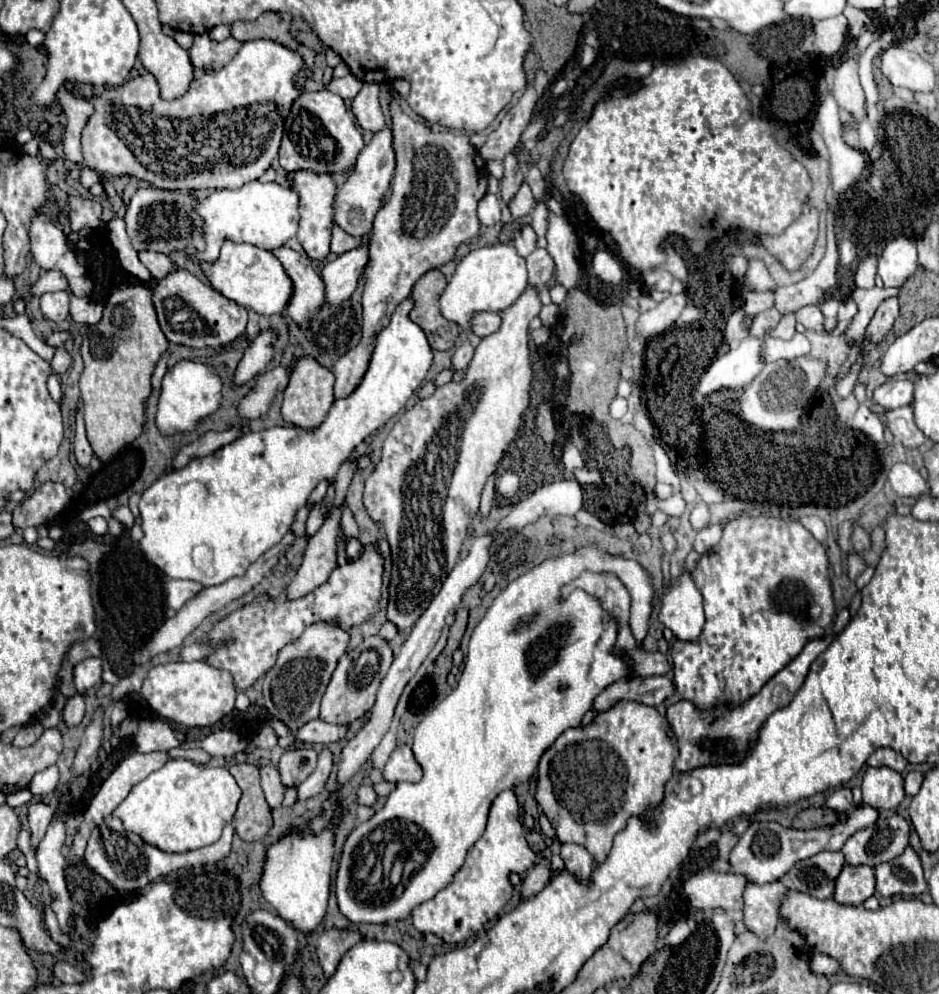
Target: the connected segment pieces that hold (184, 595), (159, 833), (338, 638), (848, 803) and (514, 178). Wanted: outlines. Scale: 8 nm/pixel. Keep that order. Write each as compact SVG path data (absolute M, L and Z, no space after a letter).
M168 580L166 590L170 590L168 592L168 606L172 610L180 610L188 600L192 600L202 590L202 586L192 580Z
M172 758L162 768L158 768L156 772L146 776L142 782L138 782L130 790L128 798L114 810L114 814L124 822L128 830L136 832L146 844L152 844L164 852L180 854L180 852L188 852L188 850L214 844L220 838L224 826L232 822L240 794L242 794L240 786L230 774L228 764L220 765L219 762L216 764L216 759L213 759L206 765L200 765L186 758Z
M316 622L308 626L300 638L286 644L280 650L276 664L264 676L262 690L268 712L282 720L292 732L296 732L296 728L304 726L308 720L318 718L322 694L332 678L332 672L336 670L338 660L346 652L348 642L350 634L338 622Z
M842 786L842 788L834 790L834 794L828 796L826 806L832 808L832 810L838 810L838 812L840 812L840 810L848 810L848 808L852 808L852 792L850 792L850 788Z
M508 154L504 158L504 164L506 164L506 170L504 170L504 178L500 180L500 194L502 194L502 200L508 204L512 196L518 192L518 188L522 186L524 174L518 170L518 160L514 154Z

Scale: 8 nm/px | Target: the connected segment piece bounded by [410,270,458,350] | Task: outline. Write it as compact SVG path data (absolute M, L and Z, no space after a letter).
M428 270L424 276L418 278L410 294L414 302L410 320L424 330L434 350L450 350L454 346L454 334L458 338L458 326L446 320L438 306L438 298L444 288L446 288L444 274L440 270Z

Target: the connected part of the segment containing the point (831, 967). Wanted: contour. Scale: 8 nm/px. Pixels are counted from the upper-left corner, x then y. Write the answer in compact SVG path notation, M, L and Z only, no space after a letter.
M814 952L814 954L812 954L812 960L810 960L810 968L812 968L812 972L816 972L816 974L832 976L832 974L838 974L838 972L840 972L840 962L834 960L832 956Z

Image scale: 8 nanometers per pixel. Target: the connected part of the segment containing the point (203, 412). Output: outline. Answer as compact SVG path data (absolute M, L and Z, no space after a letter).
M186 360L178 362L172 370L168 370L168 374L162 380L162 396L156 414L156 424L160 432L174 434L192 430L200 418L212 414L220 406L220 390L222 382L214 368Z

